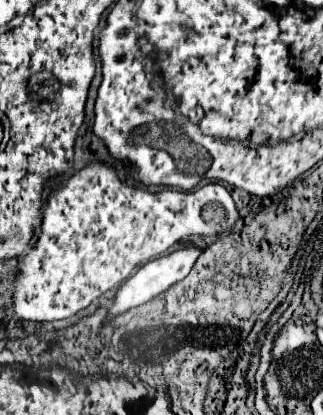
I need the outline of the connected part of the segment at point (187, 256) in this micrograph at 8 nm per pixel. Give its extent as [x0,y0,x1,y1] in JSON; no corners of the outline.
[110,245,202,317]

